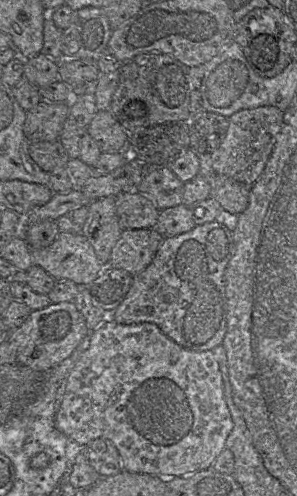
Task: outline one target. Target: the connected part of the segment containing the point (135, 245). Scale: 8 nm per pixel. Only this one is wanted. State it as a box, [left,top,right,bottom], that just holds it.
[108,228,163,275]

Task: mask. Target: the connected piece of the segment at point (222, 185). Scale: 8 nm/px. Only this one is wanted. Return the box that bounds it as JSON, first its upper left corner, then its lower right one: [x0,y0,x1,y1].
[207,173,251,215]

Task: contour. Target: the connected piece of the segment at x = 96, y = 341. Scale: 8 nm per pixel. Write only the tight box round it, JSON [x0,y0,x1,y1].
[55,315,233,478]

